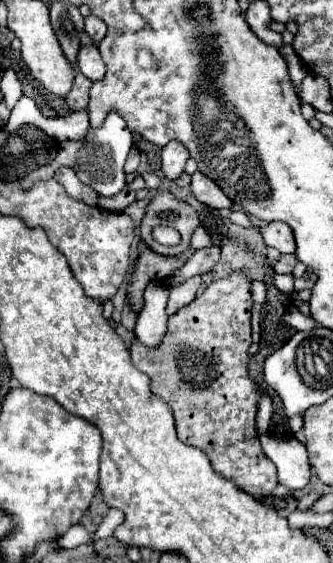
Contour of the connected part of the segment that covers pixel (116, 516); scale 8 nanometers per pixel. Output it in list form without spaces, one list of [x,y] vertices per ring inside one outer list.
[[[109,509],[98,526],[97,532],[92,535],[92,540],[107,538],[112,535],[115,527],[124,522],[124,514],[117,509]]]

